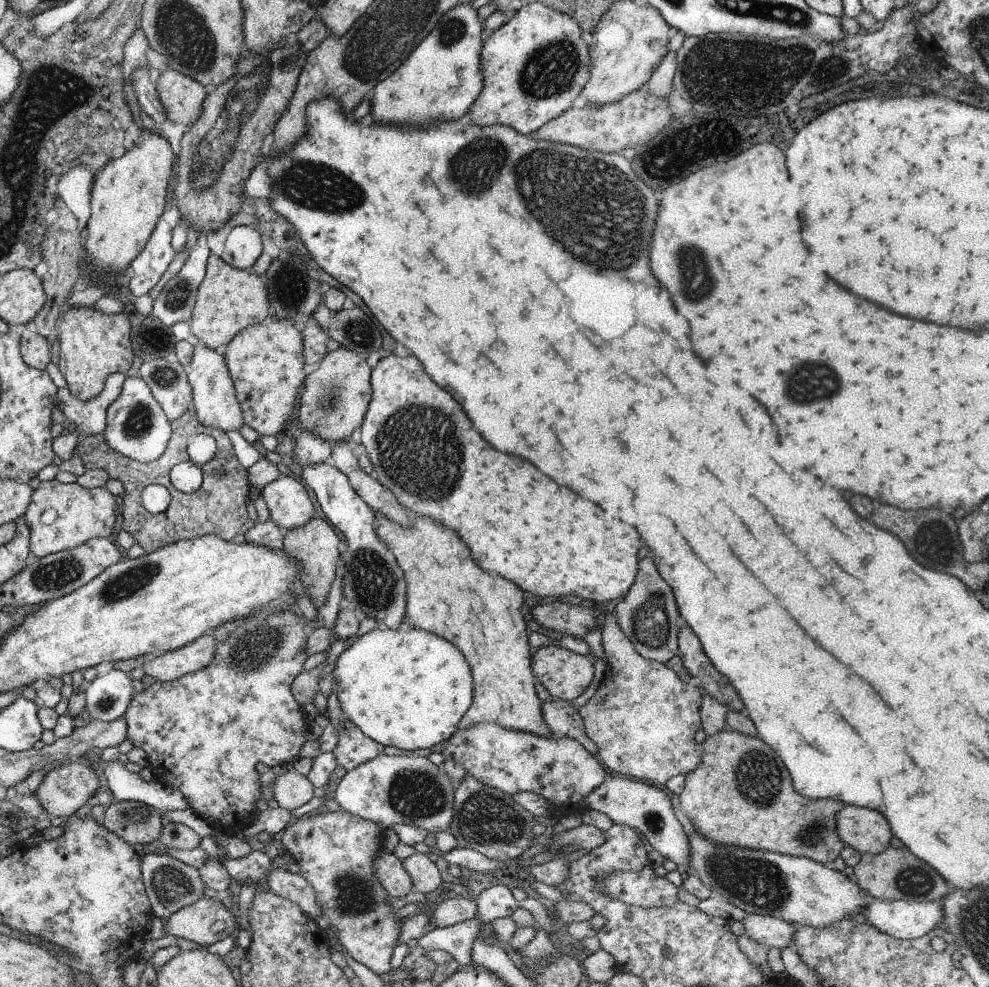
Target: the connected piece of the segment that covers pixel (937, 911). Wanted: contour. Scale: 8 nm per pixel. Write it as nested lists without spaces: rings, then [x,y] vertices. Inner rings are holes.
[[[873,900],[865,904],[857,914],[861,914],[867,926],[875,932],[893,936],[897,940],[915,940],[929,930],[933,930],[943,920],[943,910],[939,902],[905,902],[905,900]]]

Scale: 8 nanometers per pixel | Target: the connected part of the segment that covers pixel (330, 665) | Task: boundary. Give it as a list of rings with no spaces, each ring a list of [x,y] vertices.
[[[341,640],[339,644],[335,642],[335,644],[331,646],[329,656],[327,656],[323,668],[317,666],[317,668],[313,668],[313,670],[309,670],[309,672],[301,672],[301,674],[291,682],[291,694],[293,694],[293,698],[299,702],[299,706],[305,704],[305,702],[313,702],[311,698],[313,698],[313,694],[317,692],[317,680],[319,680],[319,676],[321,676],[321,674],[325,674],[327,678],[331,676],[331,670],[335,668],[335,662],[337,662],[339,654],[343,654],[343,640]]]

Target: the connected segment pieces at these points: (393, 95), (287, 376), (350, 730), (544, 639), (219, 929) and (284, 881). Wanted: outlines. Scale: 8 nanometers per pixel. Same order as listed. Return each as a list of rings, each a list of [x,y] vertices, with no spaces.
[[[471,2],[457,4],[445,12],[437,20],[437,26],[407,56],[401,68],[397,68],[387,80],[381,80],[373,88],[373,120],[395,124],[431,124],[431,120],[457,120],[463,116],[485,84],[481,72],[483,24],[485,22],[479,20],[477,10],[471,8]]]
[[[269,314],[263,322],[243,328],[221,352],[235,386],[243,422],[259,436],[277,434],[295,406],[301,382],[307,378],[303,372],[305,356],[301,326],[293,324],[293,320],[279,320]]]
[[[341,720],[339,730],[337,730],[337,744],[333,748],[333,756],[337,760],[337,766],[345,768],[347,772],[353,772],[357,766],[383,754],[383,748],[385,748],[383,744],[365,736],[353,722]]]
[[[529,632],[529,644],[531,646],[535,646],[535,648],[547,648],[547,646],[561,646],[561,648],[567,648],[567,650],[571,650],[571,652],[577,652],[577,654],[581,654],[581,656],[587,656],[591,662],[593,662],[593,680],[589,682],[589,686],[587,686],[587,690],[581,694],[581,696],[577,696],[573,702],[571,702],[571,706],[573,708],[581,708],[593,694],[595,694],[595,690],[599,688],[599,684],[605,680],[605,676],[607,676],[607,670],[609,670],[609,666],[607,666],[607,660],[603,658],[597,658],[597,656],[593,656],[593,652],[591,652],[591,648],[589,648],[589,644],[583,640],[583,638],[573,638],[573,636],[563,636],[563,638],[559,638],[559,640],[551,640],[549,636],[545,636],[545,634],[537,634],[537,632]]]
[[[203,896],[191,906],[185,906],[165,918],[163,930],[165,934],[175,934],[179,940],[207,948],[217,940],[235,936],[237,924],[233,922],[233,914],[225,910],[221,902]]]
[[[273,868],[269,870],[265,880],[273,894],[295,902],[309,918],[315,918],[321,914],[319,904],[315,902],[313,888],[311,884],[307,884],[307,880],[303,880],[301,874],[289,874],[283,868]]]

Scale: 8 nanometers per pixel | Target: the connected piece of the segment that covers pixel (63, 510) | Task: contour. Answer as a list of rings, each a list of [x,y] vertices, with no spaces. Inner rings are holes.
[[[57,480],[49,482],[35,482],[35,492],[31,498],[31,504],[27,506],[21,520],[29,528],[29,550],[31,558],[45,558],[57,552],[73,550],[93,538],[107,538],[111,534],[115,514],[119,514],[119,508],[115,508],[115,496],[111,496],[105,486],[99,490],[87,490],[73,484],[61,484]]]

